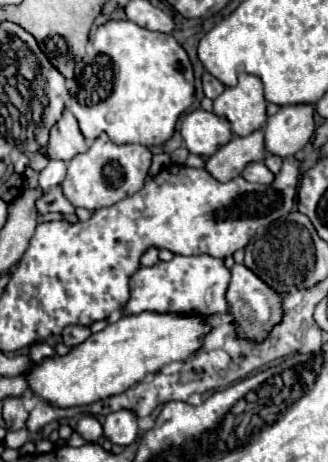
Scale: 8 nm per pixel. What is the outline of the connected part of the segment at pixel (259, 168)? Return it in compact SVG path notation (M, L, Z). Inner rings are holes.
M249 163L243 169L241 177L245 177L251 183L263 183L263 185L269 185L273 181L273 173L263 163Z

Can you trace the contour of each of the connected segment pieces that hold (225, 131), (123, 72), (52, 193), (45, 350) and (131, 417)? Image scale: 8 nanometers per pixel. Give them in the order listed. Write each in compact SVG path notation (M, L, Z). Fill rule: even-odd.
M195 109L183 119L181 137L191 153L209 157L213 151L229 143L233 133L227 119L221 119L215 113L203 109Z
M113 19L99 25L93 33L89 51L75 69L75 89L71 91L71 97L73 99L69 103L69 109L77 117L85 139L93 141L97 135L101 135L101 131L105 131L117 145L163 145L173 137L179 115L187 111L195 101L193 65L187 57L187 51L177 43L173 35L143 29L129 19Z
M55 185L55 187L45 189L43 199L37 201L37 209L39 209L39 215L51 213L51 211L61 213L61 215L75 213L75 207L65 199L65 195L63 195L63 191L61 191L61 185Z
M41 341L41 343L35 343L35 345L31 345L31 349L29 349L29 357L31 357L31 361L41 361L43 357L53 357L55 355L55 351L53 351L53 347L49 345L49 343L45 343L45 341Z
M119 409L115 413L109 413L103 421L105 437L111 439L111 443L117 445L129 445L135 441L137 435L137 413L131 409Z

